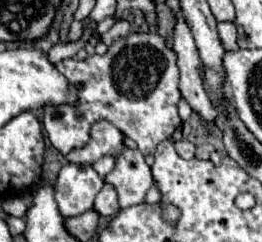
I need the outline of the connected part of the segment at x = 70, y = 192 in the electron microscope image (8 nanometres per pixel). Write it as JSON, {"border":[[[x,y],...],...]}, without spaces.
{"border":[[[67,164],[61,168],[55,186],[55,202],[59,212],[69,218],[83,214],[93,208],[93,200],[103,188],[103,178],[95,172],[91,164],[75,166]]]}

